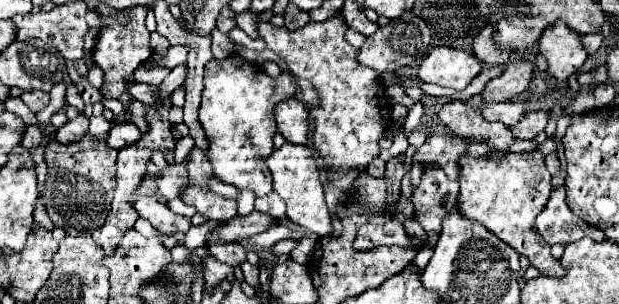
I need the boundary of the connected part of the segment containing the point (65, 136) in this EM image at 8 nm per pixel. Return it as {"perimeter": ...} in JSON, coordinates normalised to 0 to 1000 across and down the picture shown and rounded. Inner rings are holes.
{"perimeter":[[[128,375],[118,395],[108,395],[95,428],[92,428],[92,467],[99,474],[115,474],[124,467],[131,447],[137,447],[144,428],[144,388],[137,375]]]}

